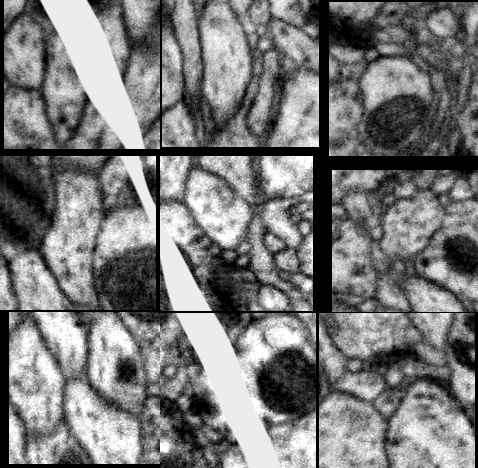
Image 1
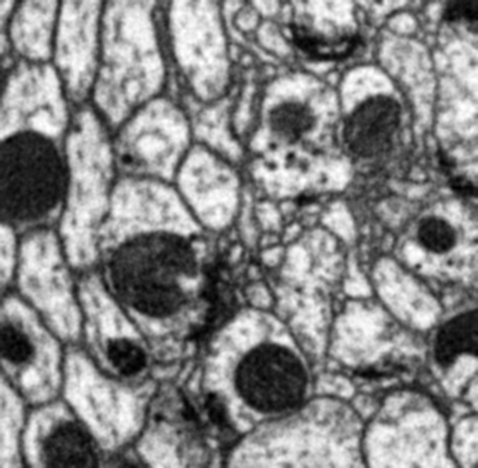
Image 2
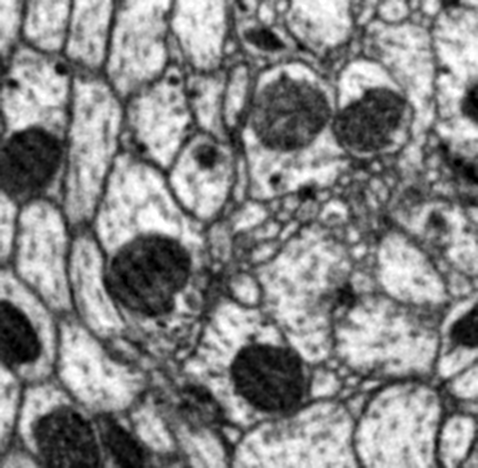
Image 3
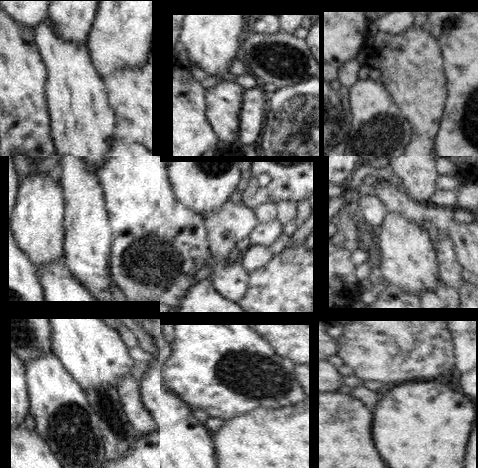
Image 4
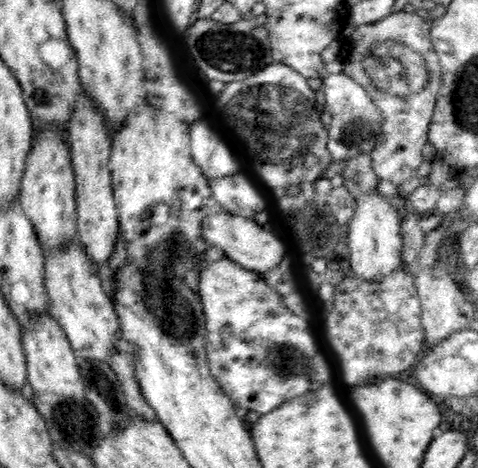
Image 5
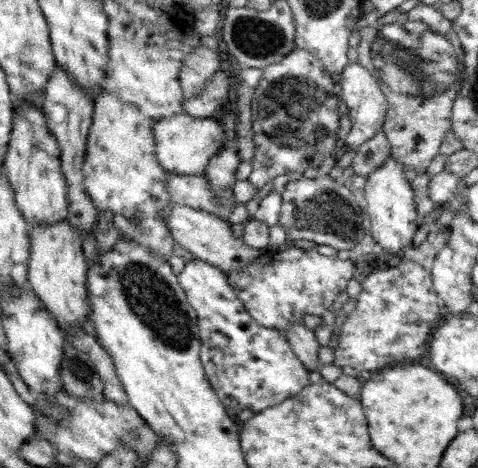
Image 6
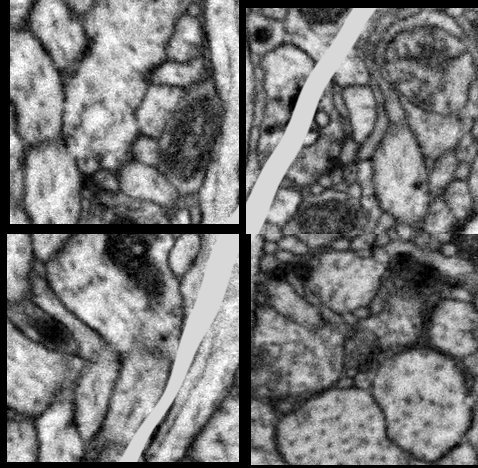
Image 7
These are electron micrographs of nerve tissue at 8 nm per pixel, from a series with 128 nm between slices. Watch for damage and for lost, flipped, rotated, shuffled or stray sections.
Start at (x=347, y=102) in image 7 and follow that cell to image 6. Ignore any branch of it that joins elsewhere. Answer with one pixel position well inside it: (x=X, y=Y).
(x=367, y=108)

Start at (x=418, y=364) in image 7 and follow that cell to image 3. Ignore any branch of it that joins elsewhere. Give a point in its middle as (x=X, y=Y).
(x=395, y=435)

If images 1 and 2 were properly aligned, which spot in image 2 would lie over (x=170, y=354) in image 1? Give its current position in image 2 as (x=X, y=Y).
(x=187, y=347)

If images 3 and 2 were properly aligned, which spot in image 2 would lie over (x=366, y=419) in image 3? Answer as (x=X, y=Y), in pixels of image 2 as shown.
(x=375, y=417)

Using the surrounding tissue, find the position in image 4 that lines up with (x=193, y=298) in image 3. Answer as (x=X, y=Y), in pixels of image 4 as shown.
(x=186, y=299)

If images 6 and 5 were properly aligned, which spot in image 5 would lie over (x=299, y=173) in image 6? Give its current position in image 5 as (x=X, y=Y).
(x=277, y=182)

